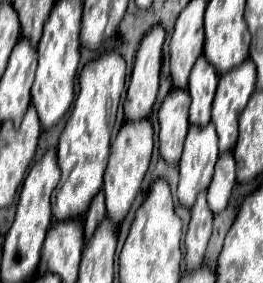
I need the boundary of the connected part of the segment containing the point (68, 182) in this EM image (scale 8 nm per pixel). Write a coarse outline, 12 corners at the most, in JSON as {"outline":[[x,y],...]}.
{"outline":[[127,65],[81,71],[61,133],[53,225],[81,219],[103,187]]}

